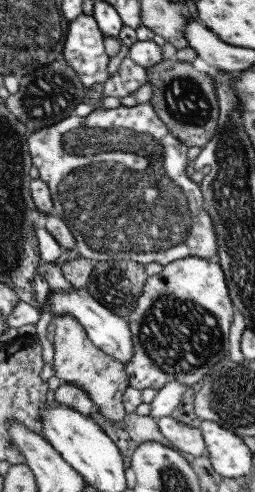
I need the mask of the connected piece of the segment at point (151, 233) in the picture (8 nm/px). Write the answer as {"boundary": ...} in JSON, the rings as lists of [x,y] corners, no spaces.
{"boundary":[[[149,102],[135,104],[131,107],[97,108],[84,117],[71,115],[51,126],[31,130],[27,143],[31,163],[39,171],[38,179],[42,180],[50,191],[53,214],[65,222],[67,229],[74,237],[75,251],[79,253],[80,257],[96,262],[109,260],[131,260],[142,264],[155,262],[161,266],[171,263],[175,259],[185,259],[185,257],[201,257],[201,259],[207,260],[214,260],[216,257],[215,231],[211,227],[211,219],[209,219],[207,211],[203,211],[202,193],[199,186],[185,175],[185,167],[188,162],[185,152],[188,147],[170,134],[167,126],[157,118],[157,114]]]}

